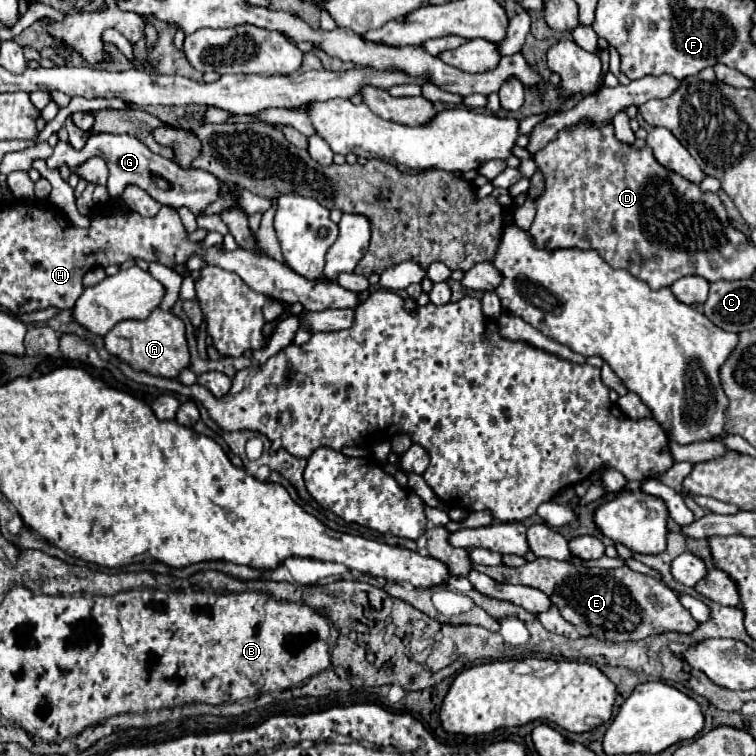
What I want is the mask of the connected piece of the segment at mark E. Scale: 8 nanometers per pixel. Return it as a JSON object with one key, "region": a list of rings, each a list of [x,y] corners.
{"region":[[[535,559],[523,567],[485,567],[473,565],[475,571],[489,575],[499,583],[515,583],[541,589],[559,607],[561,615],[573,623],[581,633],[595,635],[603,641],[641,641],[661,633],[693,633],[699,623],[679,603],[677,593],[655,577],[635,573],[629,567],[599,569],[599,567],[575,567],[557,559]]]}

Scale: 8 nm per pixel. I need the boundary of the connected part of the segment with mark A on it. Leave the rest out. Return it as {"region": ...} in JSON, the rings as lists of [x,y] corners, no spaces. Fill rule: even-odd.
{"region":[[[155,309],[145,321],[121,321],[105,335],[105,349],[111,355],[121,357],[135,371],[147,371],[149,375],[175,379],[189,367],[189,345],[185,337],[185,323],[171,311]]]}

